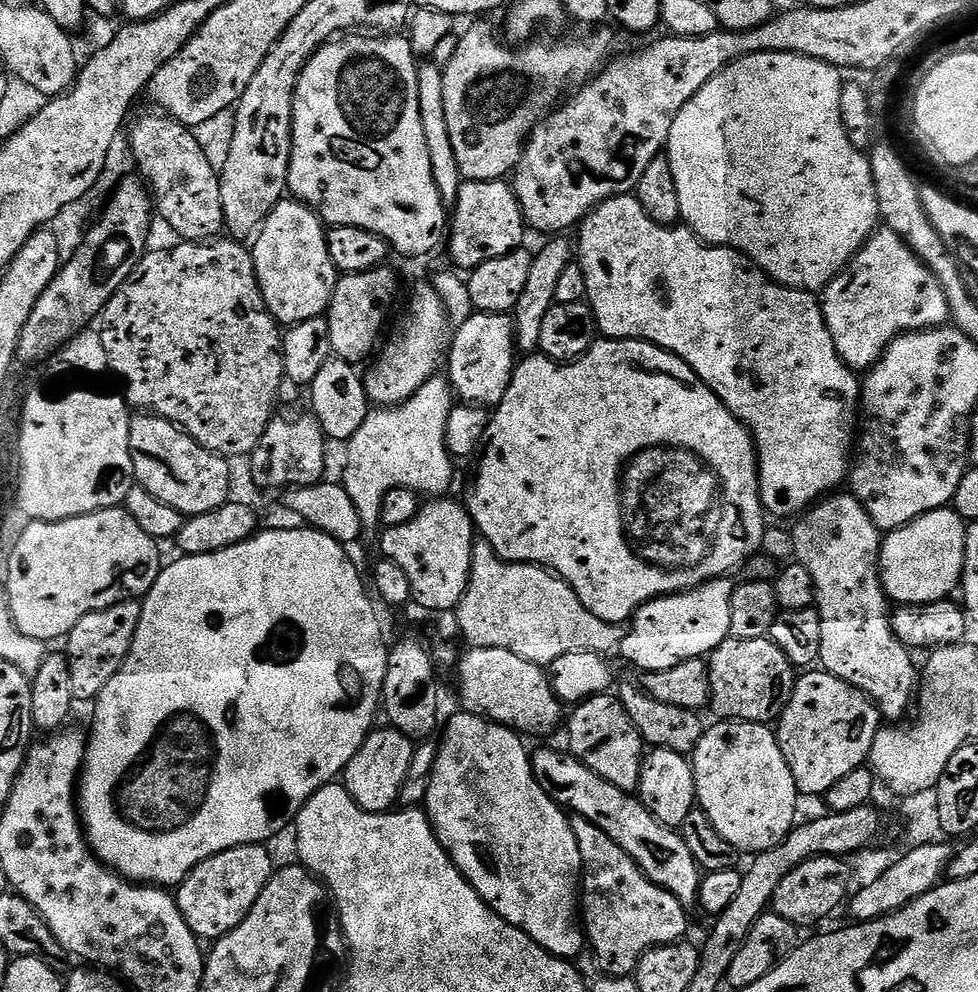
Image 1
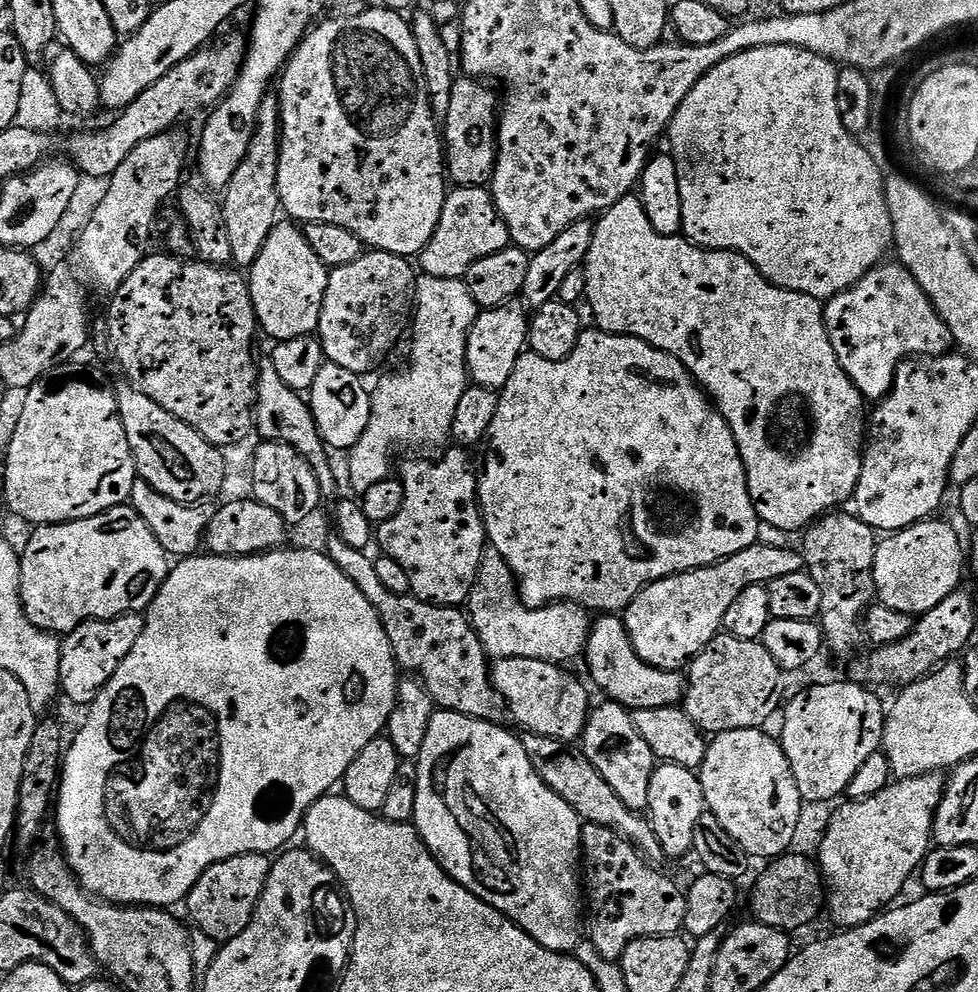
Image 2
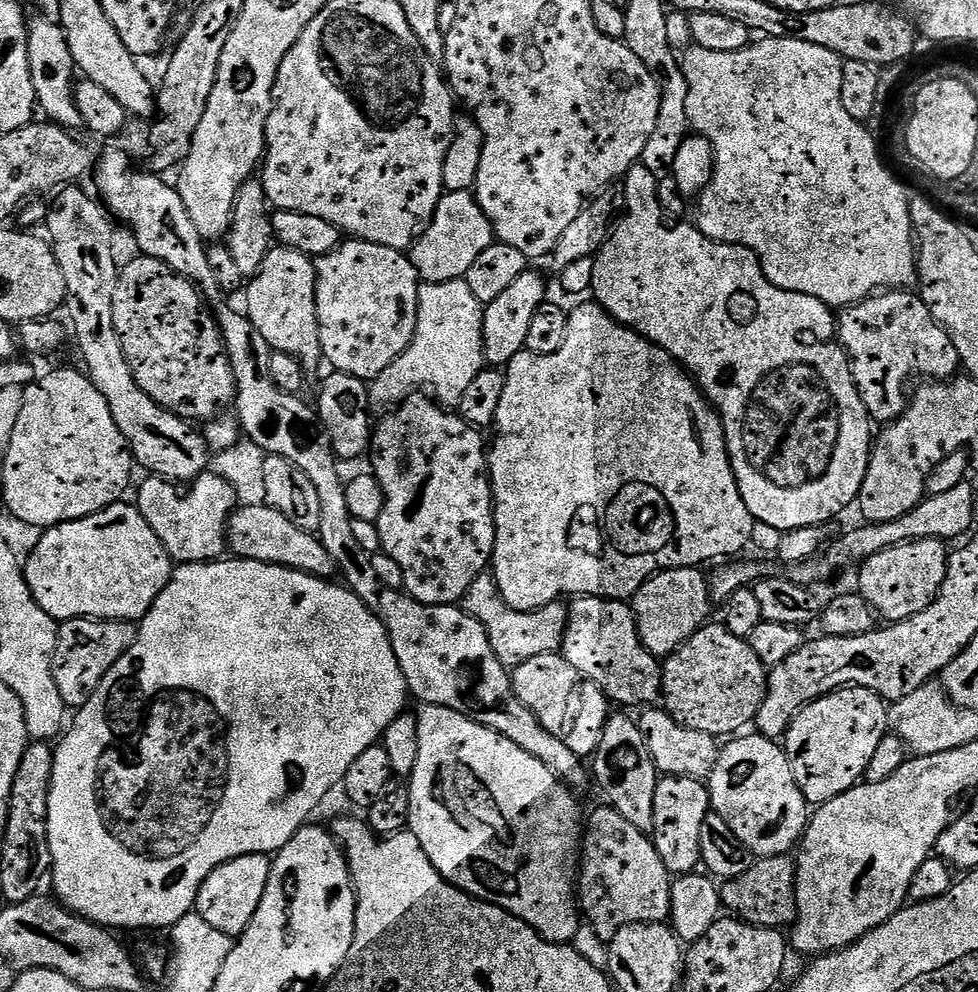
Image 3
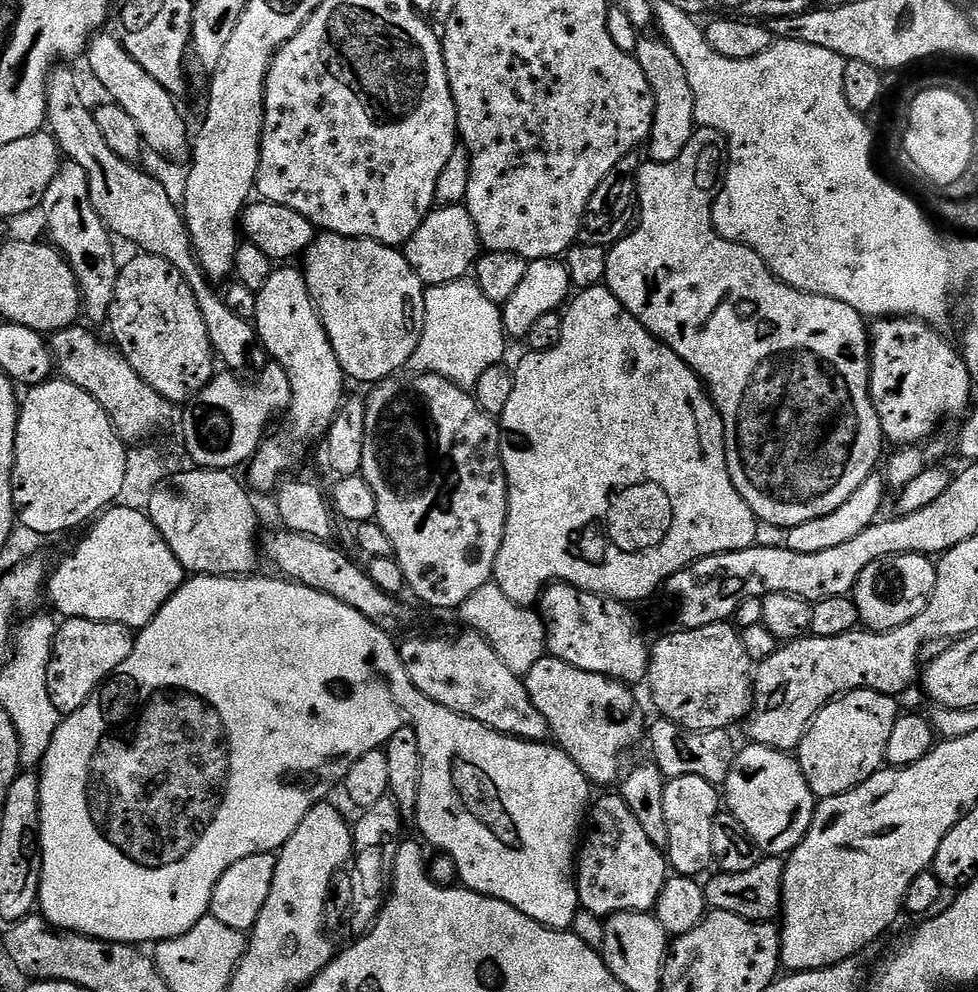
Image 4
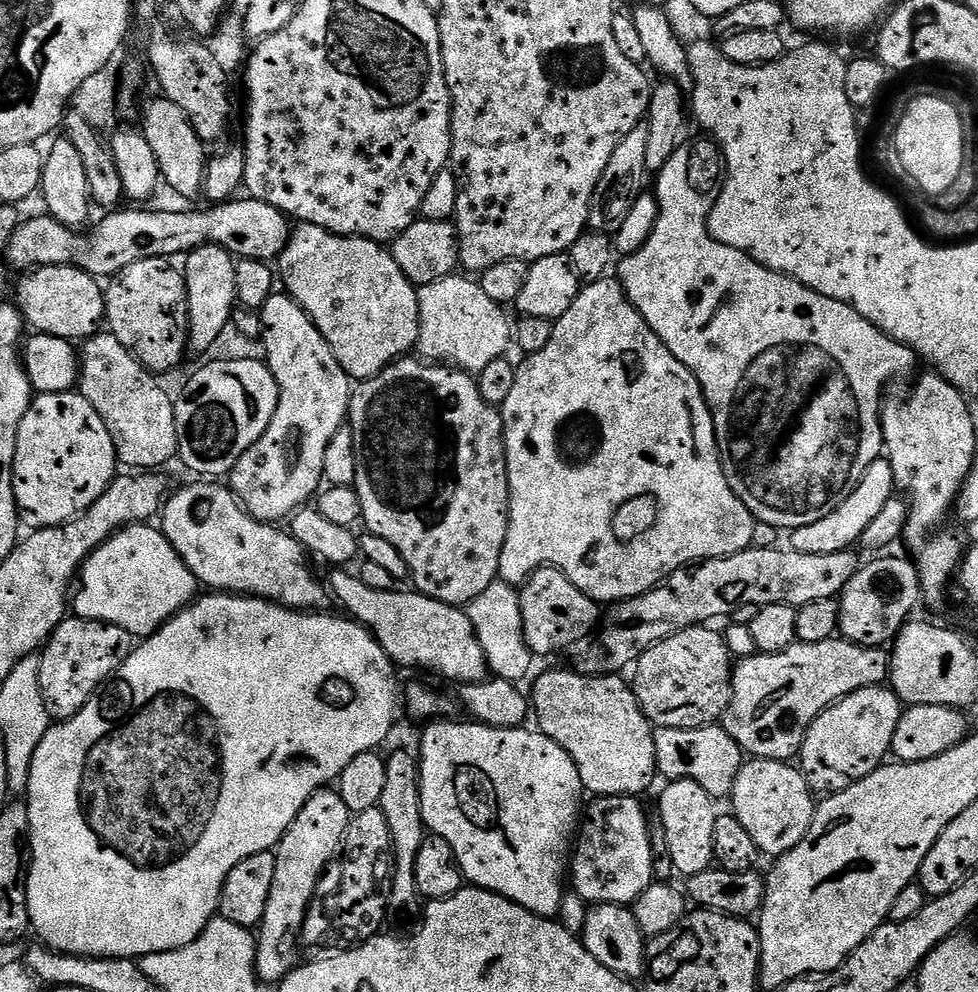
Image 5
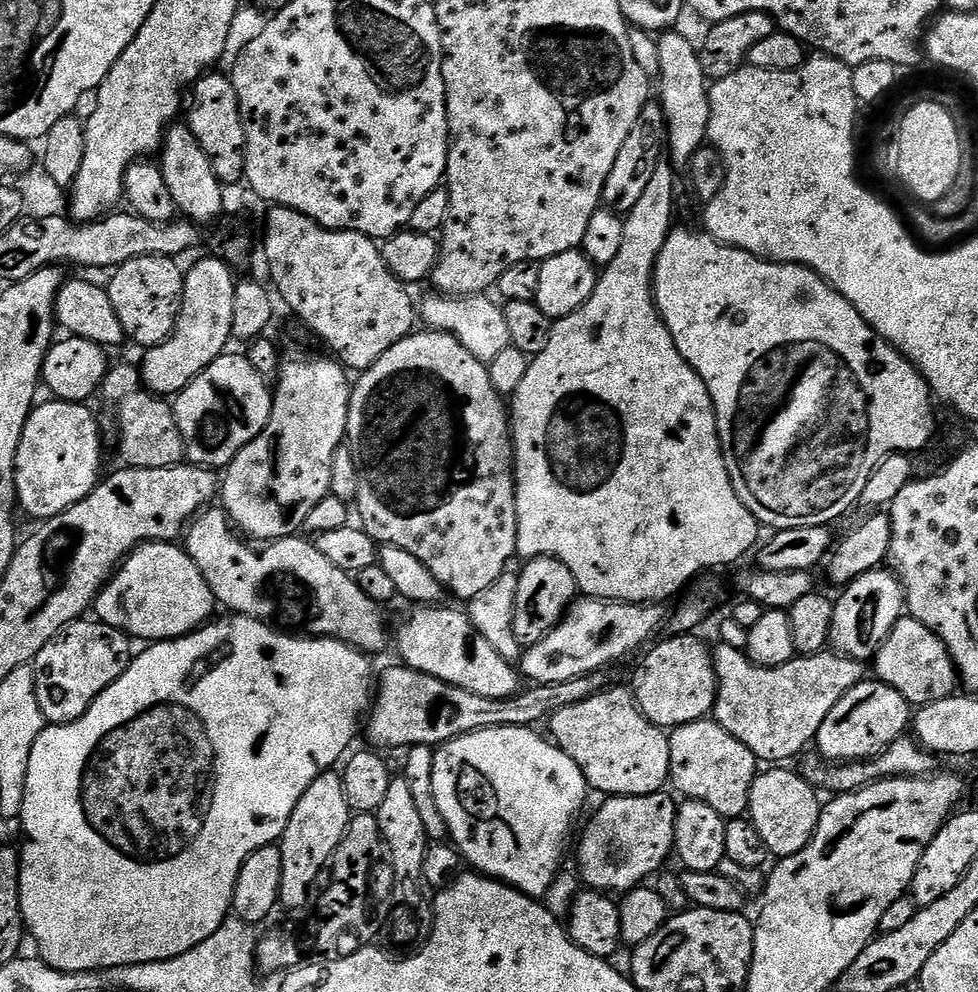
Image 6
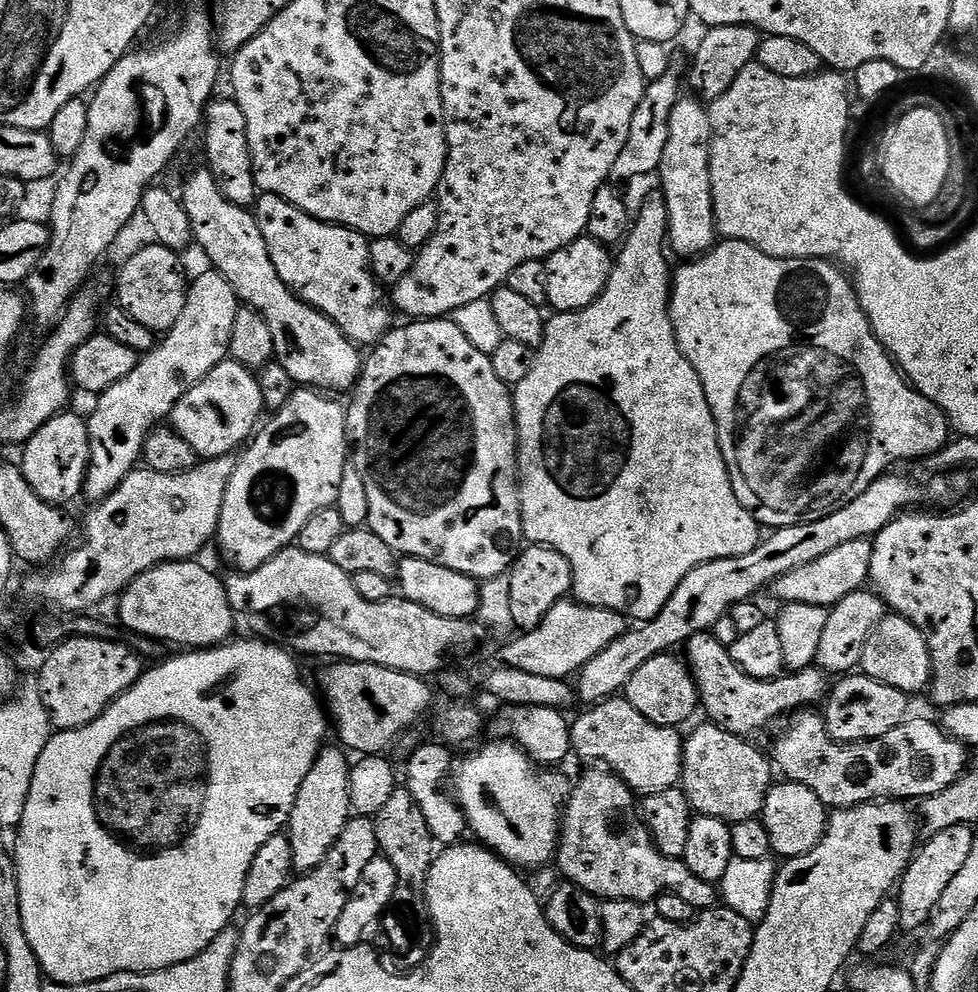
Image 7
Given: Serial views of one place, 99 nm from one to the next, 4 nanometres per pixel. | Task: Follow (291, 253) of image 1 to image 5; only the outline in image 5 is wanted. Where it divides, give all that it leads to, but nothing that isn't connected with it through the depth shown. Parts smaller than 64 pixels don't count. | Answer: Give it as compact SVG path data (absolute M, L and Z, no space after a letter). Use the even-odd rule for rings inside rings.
M283 290L277 291L259 309L259 313L263 328L263 355L268 369L278 382L280 397L274 410L274 418L270 418L270 426L266 426L262 438L258 438L258 442L254 442L254 446L250 446L250 450L246 450L246 454L242 454L242 458L238 458L238 462L232 467L230 487L254 519L284 522L321 491L325 483L326 446L330 446L330 438L334 438L336 431L345 427L349 419L354 384L342 370L338 358L334 358L334 350L328 345L326 338L322 338L318 326L314 326L306 310L302 310L293 296Z

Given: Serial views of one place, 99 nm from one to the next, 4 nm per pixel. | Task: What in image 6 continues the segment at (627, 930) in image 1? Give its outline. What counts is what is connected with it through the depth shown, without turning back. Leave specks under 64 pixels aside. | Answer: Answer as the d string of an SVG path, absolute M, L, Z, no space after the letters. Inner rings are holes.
M661 790L641 796L609 796L596 816L589 818L580 836L580 849L576 852L576 860L580 863L579 879L589 889L605 894L623 894L630 887L628 876L632 882L644 882L667 865L664 863L668 856L670 860L676 847L674 826L678 804L666 793Z

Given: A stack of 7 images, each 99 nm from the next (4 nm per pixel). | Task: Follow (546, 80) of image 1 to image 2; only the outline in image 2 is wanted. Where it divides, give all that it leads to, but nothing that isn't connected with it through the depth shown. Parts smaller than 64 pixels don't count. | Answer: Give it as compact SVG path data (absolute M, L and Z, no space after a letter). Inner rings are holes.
M460 78L450 94L450 110L442 118L442 139L446 145L446 172L453 185L484 186L492 179L496 169L498 113L502 108L495 90L479 79Z

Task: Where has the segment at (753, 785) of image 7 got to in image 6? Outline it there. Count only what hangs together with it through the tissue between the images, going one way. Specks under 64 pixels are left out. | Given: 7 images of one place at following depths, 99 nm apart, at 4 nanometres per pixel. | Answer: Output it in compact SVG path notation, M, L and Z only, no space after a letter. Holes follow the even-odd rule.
M715 719L695 720L668 732L670 742L671 787L676 787L681 797L706 802L710 810L718 810L725 821L743 817L748 810L750 790L758 775L756 756L734 734L722 730Z

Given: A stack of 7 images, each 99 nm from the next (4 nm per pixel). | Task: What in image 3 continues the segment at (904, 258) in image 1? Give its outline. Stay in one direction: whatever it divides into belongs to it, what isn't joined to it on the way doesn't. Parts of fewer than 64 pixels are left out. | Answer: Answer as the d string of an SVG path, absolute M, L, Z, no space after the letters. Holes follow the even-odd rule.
M885 290L843 309L838 316L838 340L847 351L854 382L868 415L880 426L887 426L904 415L910 400L908 379L911 376L952 378L962 368L958 350L954 350L954 342L950 342L950 334L946 334L943 326L930 314L921 296L912 290Z

